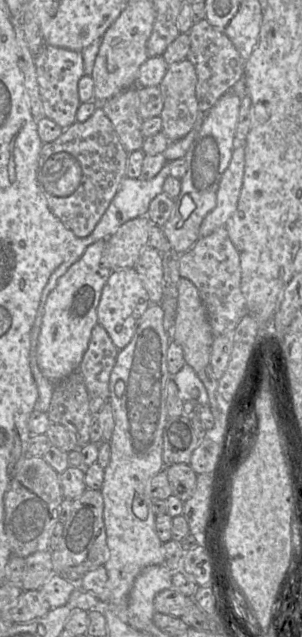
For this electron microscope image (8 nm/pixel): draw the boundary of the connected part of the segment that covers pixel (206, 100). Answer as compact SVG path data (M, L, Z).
M206 19L194 23L187 32L190 38L188 59L197 74L196 98L201 113L207 112L242 77L245 61L234 44L221 30L212 26Z

